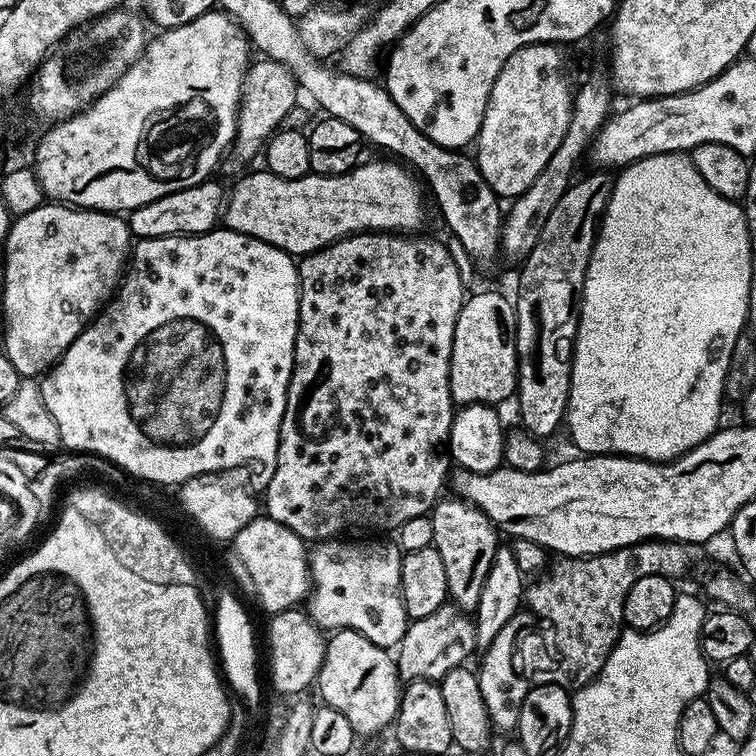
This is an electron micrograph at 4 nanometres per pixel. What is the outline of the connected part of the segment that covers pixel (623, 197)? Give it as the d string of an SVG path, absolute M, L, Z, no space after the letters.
M671 152L670 154L658 154L645 160L635 160L629 164L615 177L612 186L612 197L608 200L608 209L604 211L604 219L601 220L596 238L596 245L592 247L592 257L588 263L588 269L584 275L584 292L580 296L580 321L576 327L576 345L572 347L572 381L568 391L568 411L566 413L566 429L572 435L572 440L576 443L577 453L580 454L611 454L613 456L635 456L638 460L655 460L663 462L665 460L675 460L677 456L688 452L694 446L698 446L704 440L707 440L713 432L717 431L716 424L716 395L719 397L723 393L723 382L726 378L727 368L730 366L730 354L734 350L736 340L746 328L746 309L748 306L747 295L742 294L732 284L747 286L750 282L750 238L748 237L748 223L744 217L743 207L737 201L722 198L710 186L706 186L706 178L698 174L696 167L692 165L691 159L687 155Z

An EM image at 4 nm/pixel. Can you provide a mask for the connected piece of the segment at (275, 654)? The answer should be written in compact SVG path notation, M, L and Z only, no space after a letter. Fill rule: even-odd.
M299 607L286 609L273 615L268 621L268 660L272 663L272 684L277 688L276 692L281 697L292 698L297 694L307 693L307 688L317 683L320 667L324 661L324 646L326 643L325 633L310 617L307 611Z

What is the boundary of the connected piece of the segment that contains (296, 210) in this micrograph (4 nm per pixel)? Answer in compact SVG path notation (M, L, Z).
M361 162L341 176L278 178L278 174L267 170L249 171L244 174L249 176L242 177L227 193L223 223L232 231L258 238L293 258L303 258L358 232L415 233L424 224L424 200L416 185L418 180L403 163L393 163Z

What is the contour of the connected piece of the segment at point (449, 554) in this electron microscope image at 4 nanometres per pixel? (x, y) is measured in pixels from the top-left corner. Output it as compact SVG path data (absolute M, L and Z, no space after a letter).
M451 499L437 500L435 508L430 513L434 526L432 547L436 548L439 556L442 557L442 567L446 570L446 586L451 603L455 604L457 608L461 608L462 611L472 614L475 613L478 598L482 595L482 585L486 582L486 574L490 574L490 562L494 562L494 554L498 547L498 541L496 541L498 529L492 521L486 518L486 514L482 514L482 510L478 510L467 500Z

